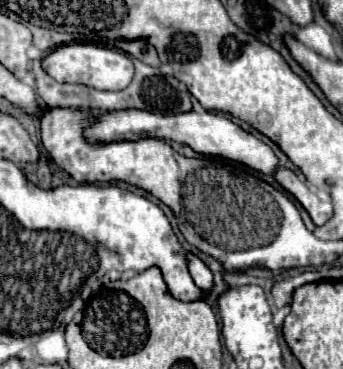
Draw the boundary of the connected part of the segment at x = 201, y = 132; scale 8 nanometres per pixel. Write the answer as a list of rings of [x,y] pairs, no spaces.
[[[124,110],[124,112],[108,112],[102,114],[100,120],[86,128],[84,132],[86,140],[90,142],[112,142],[112,140],[138,140],[138,138],[162,138],[162,140],[174,140],[178,144],[188,144],[198,154],[210,154],[210,156],[222,156],[240,164],[250,166],[256,172],[262,174],[274,174],[278,168],[278,156],[274,150],[258,140],[254,134],[242,130],[238,124],[234,124],[230,118],[214,114],[214,112],[186,112],[178,116],[160,116],[152,112],[136,112],[136,110]]]

